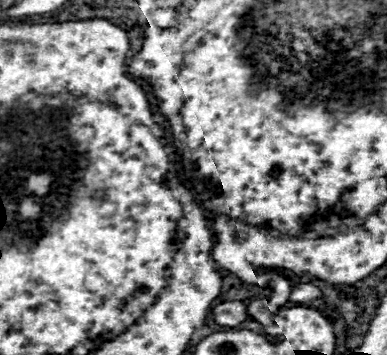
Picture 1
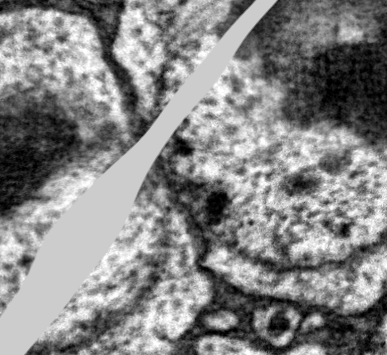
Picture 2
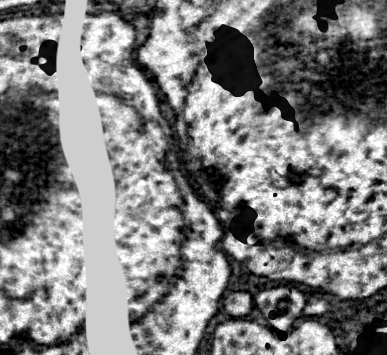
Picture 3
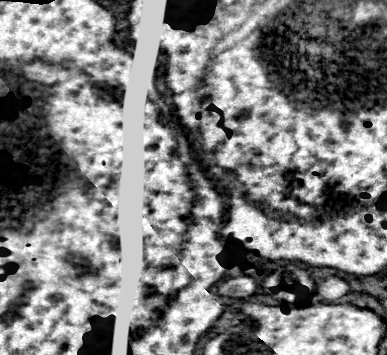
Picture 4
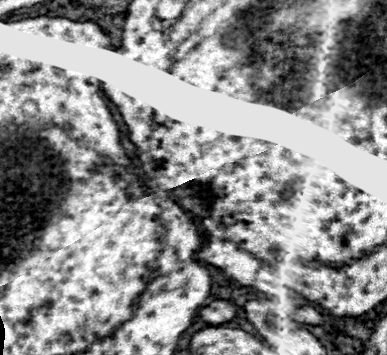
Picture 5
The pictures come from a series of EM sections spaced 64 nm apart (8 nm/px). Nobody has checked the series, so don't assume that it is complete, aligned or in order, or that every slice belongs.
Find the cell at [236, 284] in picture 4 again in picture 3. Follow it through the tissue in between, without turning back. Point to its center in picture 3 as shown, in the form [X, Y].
[240, 304]

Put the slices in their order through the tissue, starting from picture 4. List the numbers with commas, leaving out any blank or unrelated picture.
4, 1, 3, 5, 2

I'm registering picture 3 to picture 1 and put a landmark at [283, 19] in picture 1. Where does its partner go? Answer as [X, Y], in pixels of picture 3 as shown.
[307, 29]

